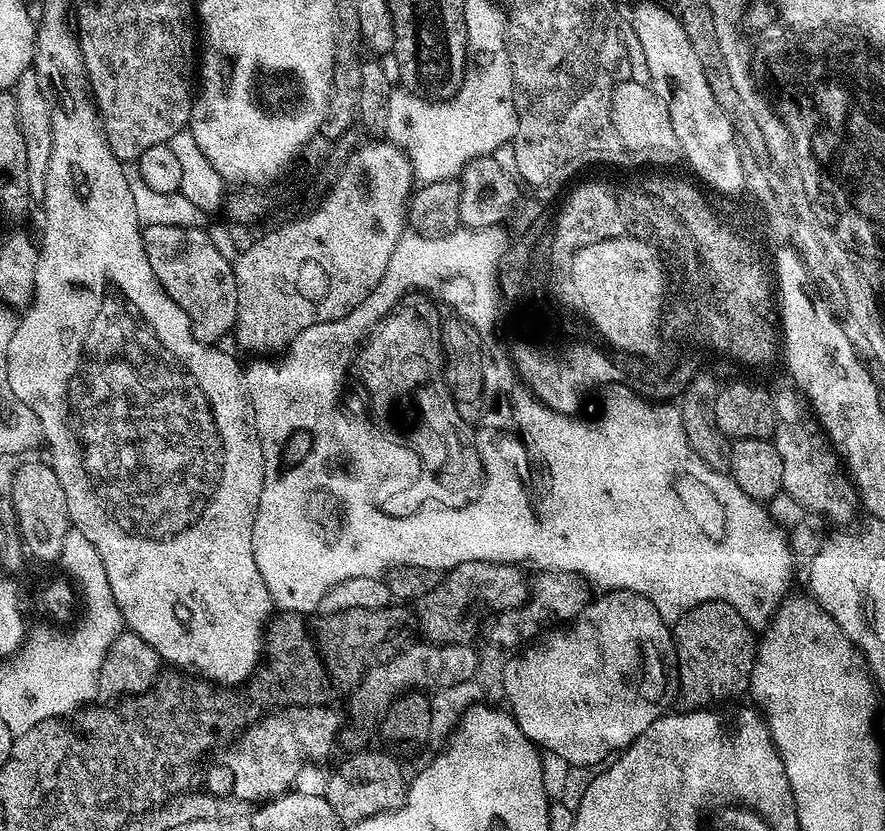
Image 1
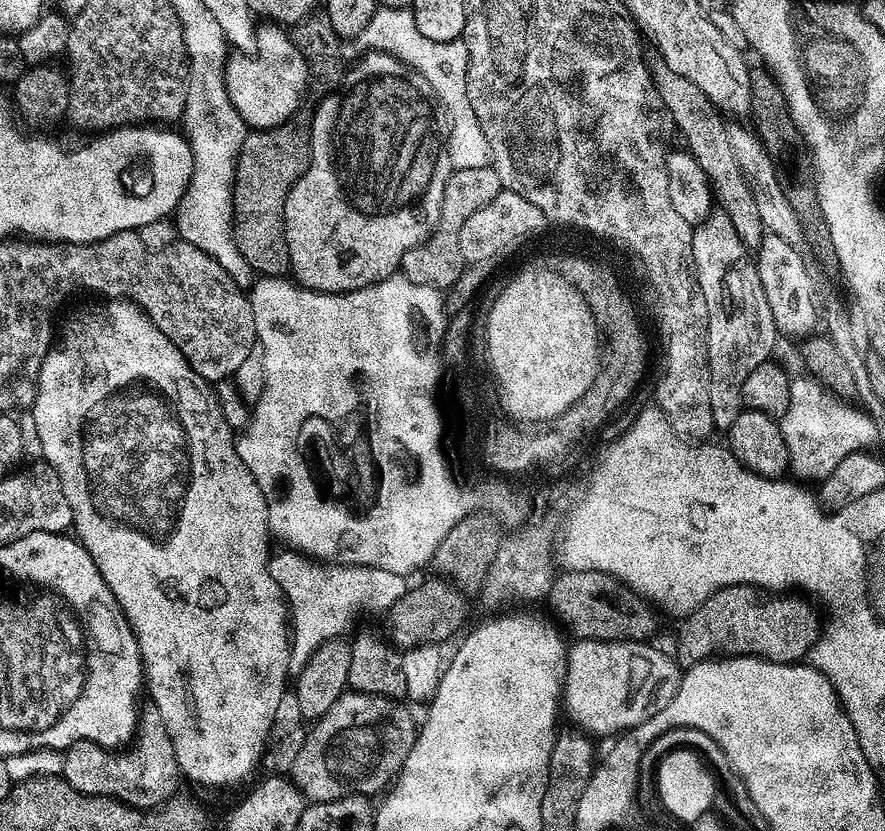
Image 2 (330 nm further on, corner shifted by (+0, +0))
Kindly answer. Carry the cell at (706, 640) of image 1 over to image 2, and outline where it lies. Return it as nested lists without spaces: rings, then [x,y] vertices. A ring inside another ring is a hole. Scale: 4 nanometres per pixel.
[[[752,584],[726,586],[718,590],[702,606],[683,617],[684,625],[676,636],[674,656],[681,665],[699,664],[701,660],[716,658],[723,654],[729,656],[758,656],[762,660],[773,660],[775,664],[794,664],[803,661],[816,644],[822,633],[822,624],[816,612],[796,594],[777,594],[772,590],[755,588]]]

